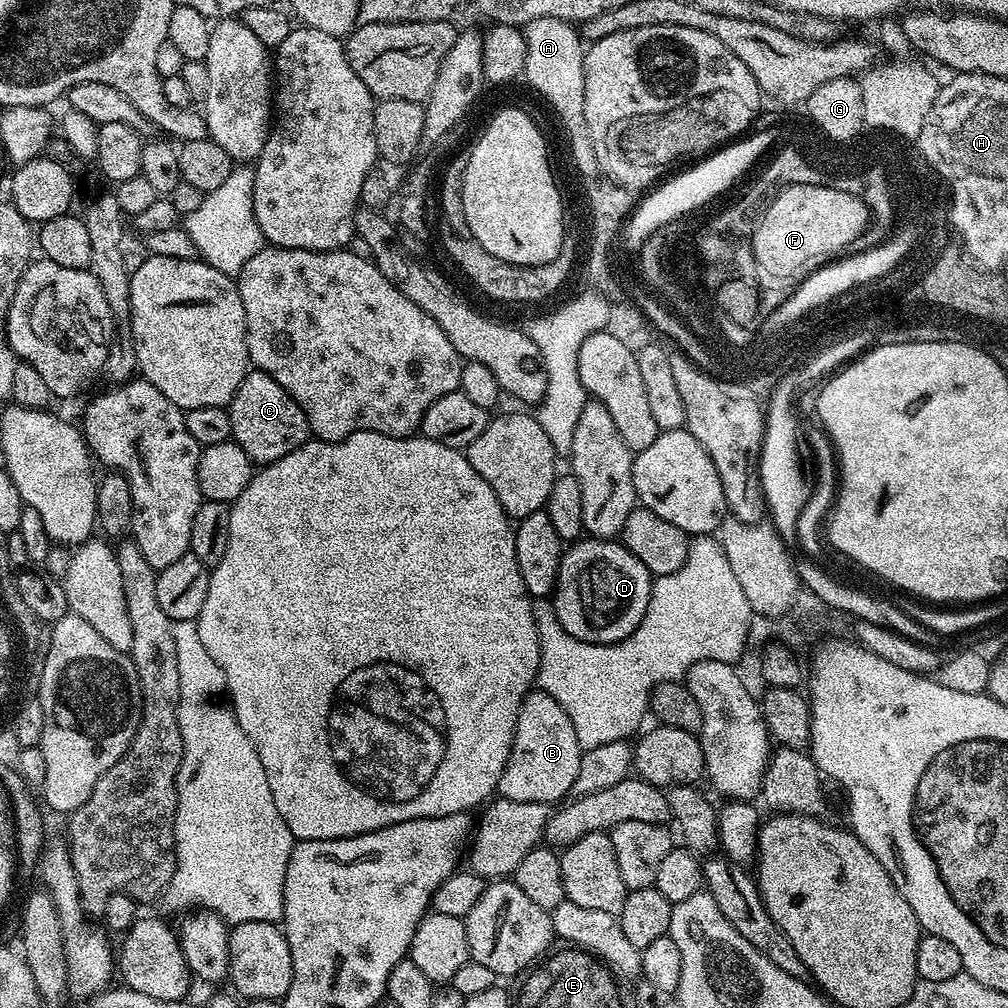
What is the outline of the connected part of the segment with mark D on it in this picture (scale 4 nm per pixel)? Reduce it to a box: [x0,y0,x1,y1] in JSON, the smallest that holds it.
[554,538,652,644]

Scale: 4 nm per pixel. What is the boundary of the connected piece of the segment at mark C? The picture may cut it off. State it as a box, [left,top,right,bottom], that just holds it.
[227,370,310,465]

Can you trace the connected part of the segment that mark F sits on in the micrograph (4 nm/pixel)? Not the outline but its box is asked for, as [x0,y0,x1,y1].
[750,185,869,284]

